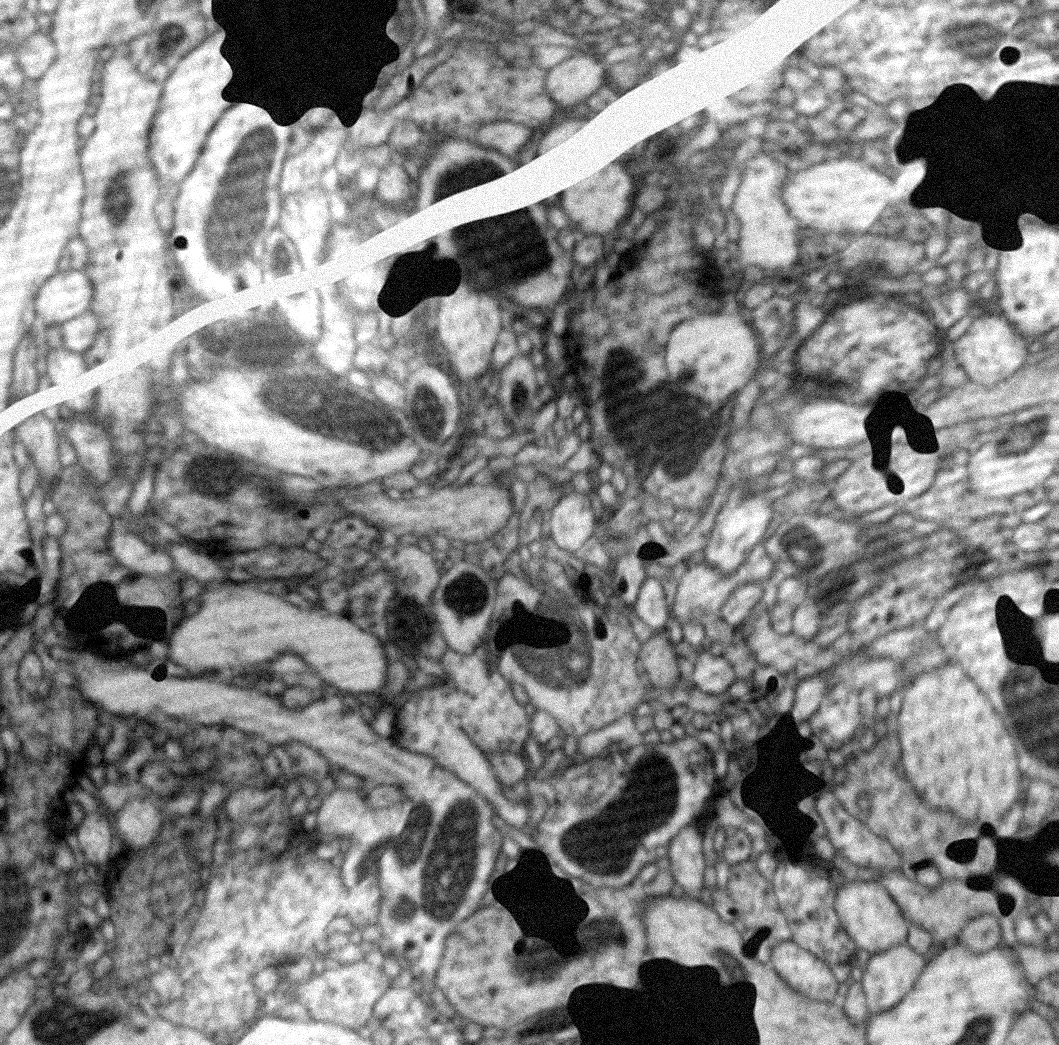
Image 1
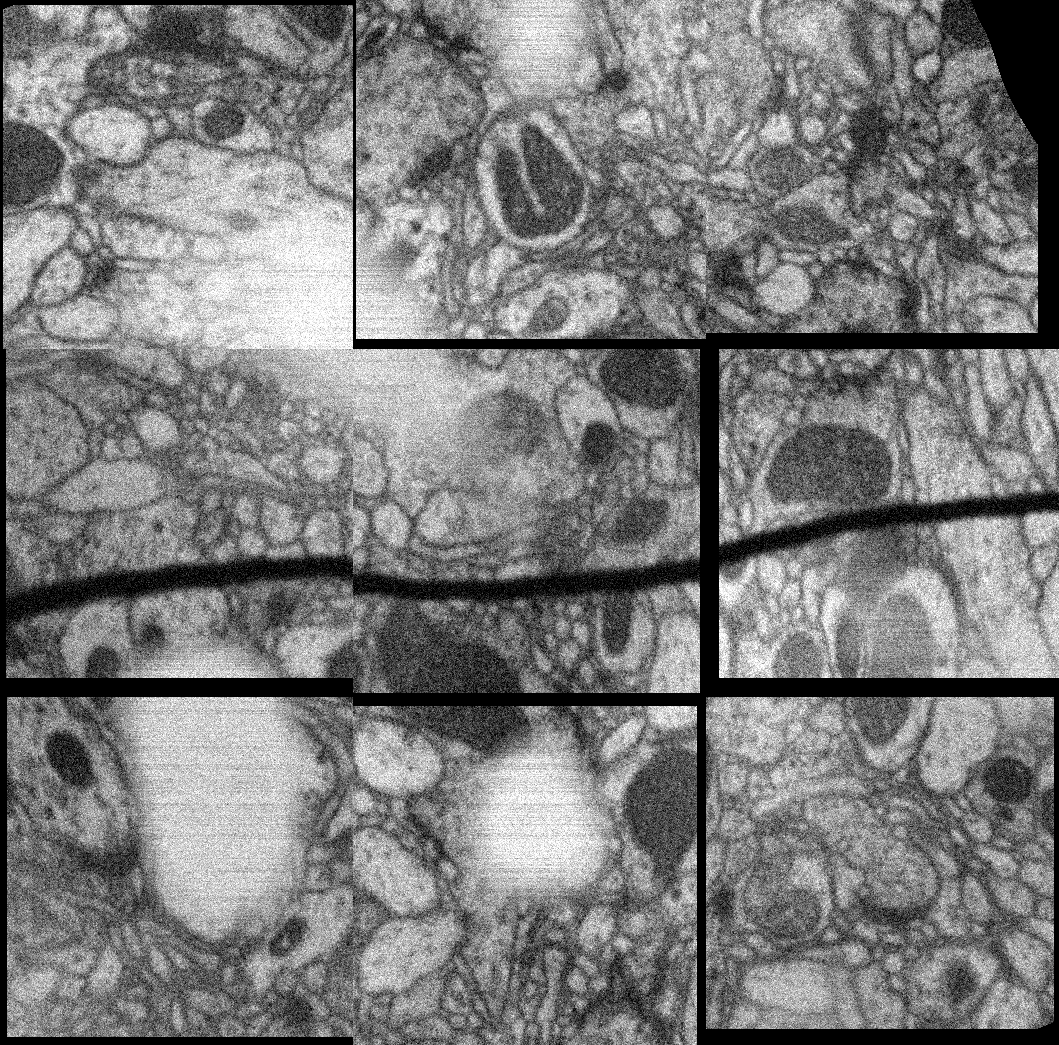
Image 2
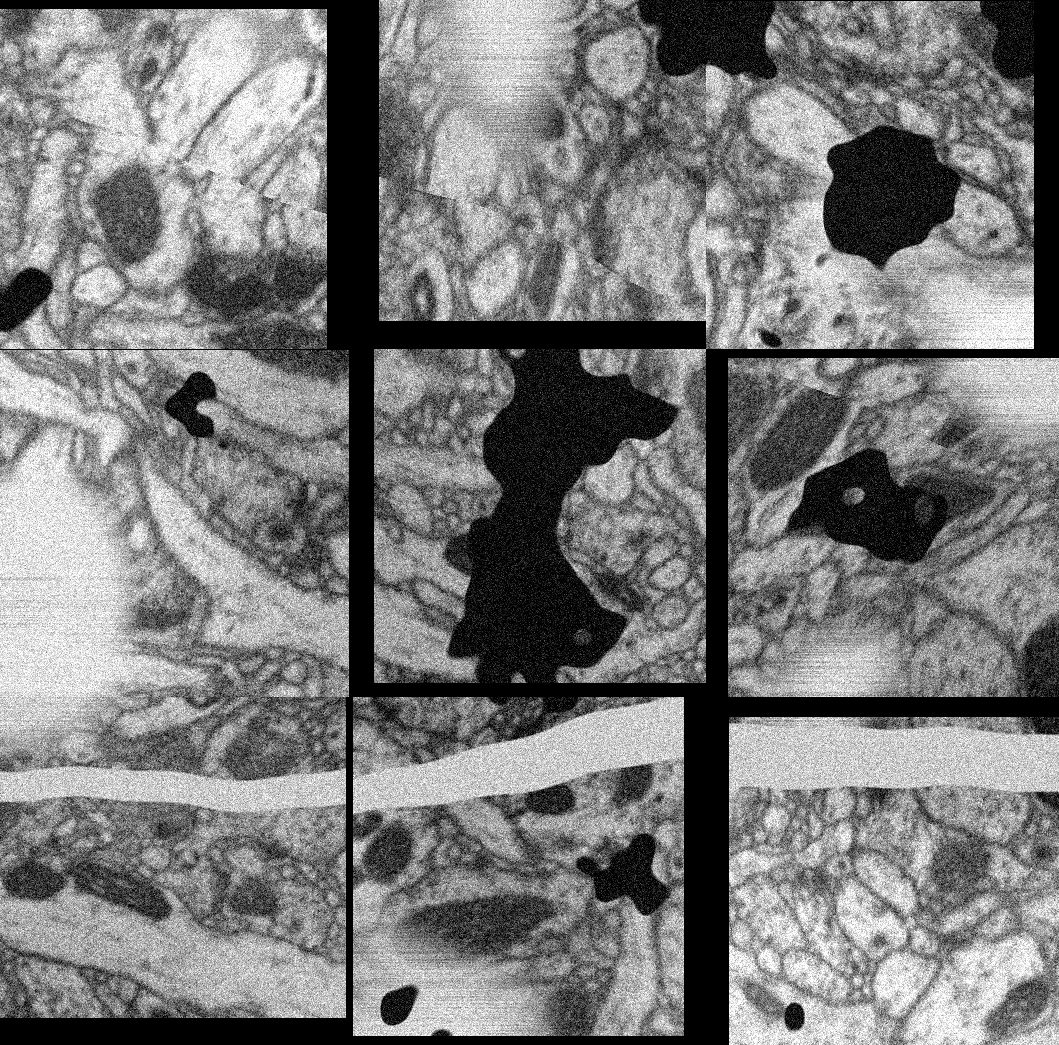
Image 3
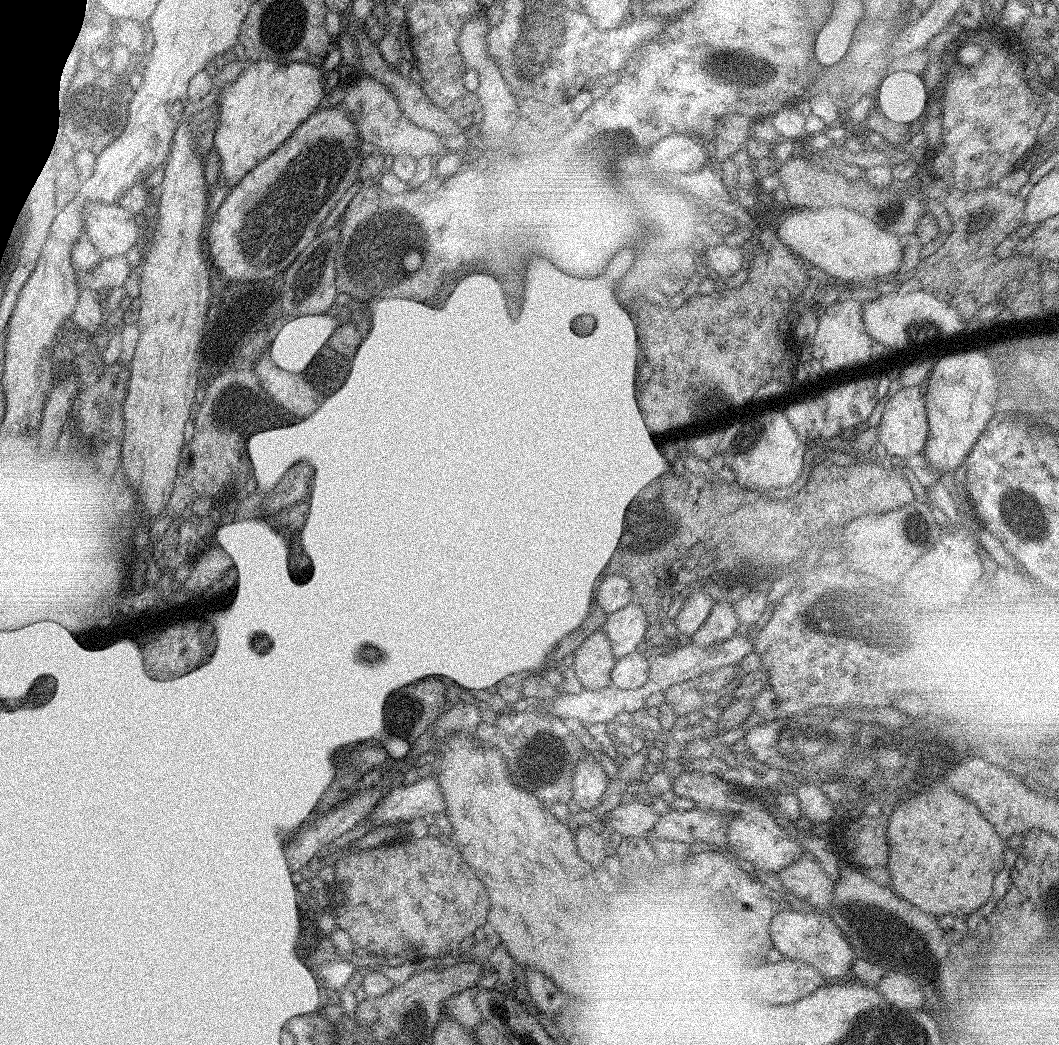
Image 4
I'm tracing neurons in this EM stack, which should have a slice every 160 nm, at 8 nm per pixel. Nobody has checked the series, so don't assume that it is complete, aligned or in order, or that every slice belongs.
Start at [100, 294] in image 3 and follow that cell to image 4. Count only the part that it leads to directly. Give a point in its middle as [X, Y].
[112, 231]

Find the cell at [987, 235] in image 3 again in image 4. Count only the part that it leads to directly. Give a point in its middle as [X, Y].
[960, 395]

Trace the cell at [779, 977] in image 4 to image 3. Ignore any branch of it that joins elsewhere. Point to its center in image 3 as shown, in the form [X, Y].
[897, 984]

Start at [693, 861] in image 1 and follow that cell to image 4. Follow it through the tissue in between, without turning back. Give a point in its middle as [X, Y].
[590, 779]

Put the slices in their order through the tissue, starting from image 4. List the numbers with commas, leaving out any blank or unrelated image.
4, 2, 1, 3

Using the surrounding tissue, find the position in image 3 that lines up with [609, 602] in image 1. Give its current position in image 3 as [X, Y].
[619, 581]

